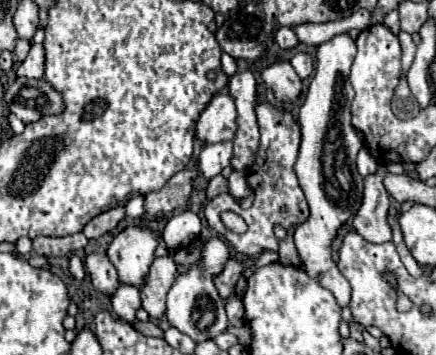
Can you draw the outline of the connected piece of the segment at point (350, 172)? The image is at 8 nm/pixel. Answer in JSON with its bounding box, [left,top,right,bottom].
[294,33,364,307]

